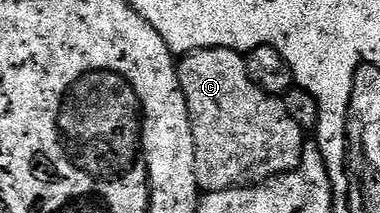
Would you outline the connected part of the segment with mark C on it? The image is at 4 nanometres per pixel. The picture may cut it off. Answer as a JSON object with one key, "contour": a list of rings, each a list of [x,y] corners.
{"contour":[[[201,49],[200,51],[192,51],[190,55],[182,56],[178,60],[177,66],[179,68],[179,84],[185,93],[185,101],[189,109],[189,121],[193,129],[195,172],[197,173],[197,185],[200,192],[224,191],[230,187],[246,187],[256,181],[272,179],[274,175],[284,175],[285,172],[299,167],[299,163],[303,159],[305,132],[301,129],[301,125],[297,125],[297,121],[293,121],[293,117],[289,117],[289,113],[285,109],[280,96],[265,93],[265,89],[257,89],[257,85],[253,85],[253,81],[249,77],[246,58],[240,52],[230,51],[229,49]]]}

